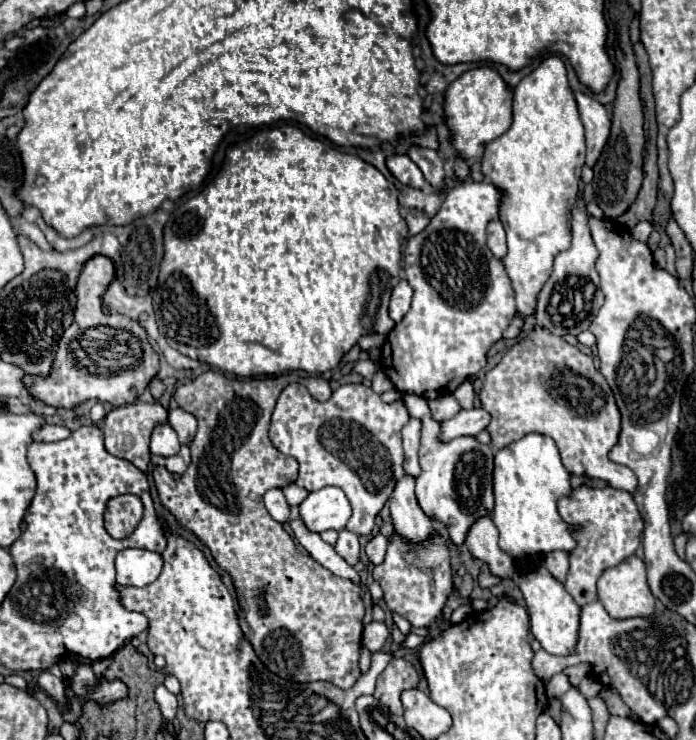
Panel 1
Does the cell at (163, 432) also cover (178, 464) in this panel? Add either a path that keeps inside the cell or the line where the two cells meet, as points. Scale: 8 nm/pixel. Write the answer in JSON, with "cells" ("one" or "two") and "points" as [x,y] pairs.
{"cells":"two","points":[[150,455],[158,455],[158,457],[165,458],[173,457],[175,454],[180,453],[182,445]]}

